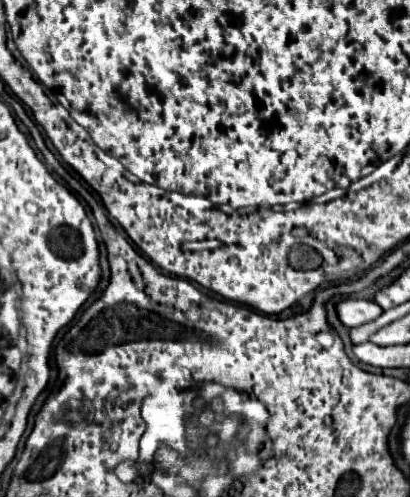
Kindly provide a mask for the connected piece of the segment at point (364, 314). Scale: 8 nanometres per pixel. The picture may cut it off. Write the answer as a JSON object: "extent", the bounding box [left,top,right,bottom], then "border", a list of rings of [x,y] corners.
{"extent":[336,299,382,327],"border":[[[342,299],[340,303],[336,303],[336,313],[346,327],[358,327],[376,319],[382,313],[382,309],[374,301]]]}

